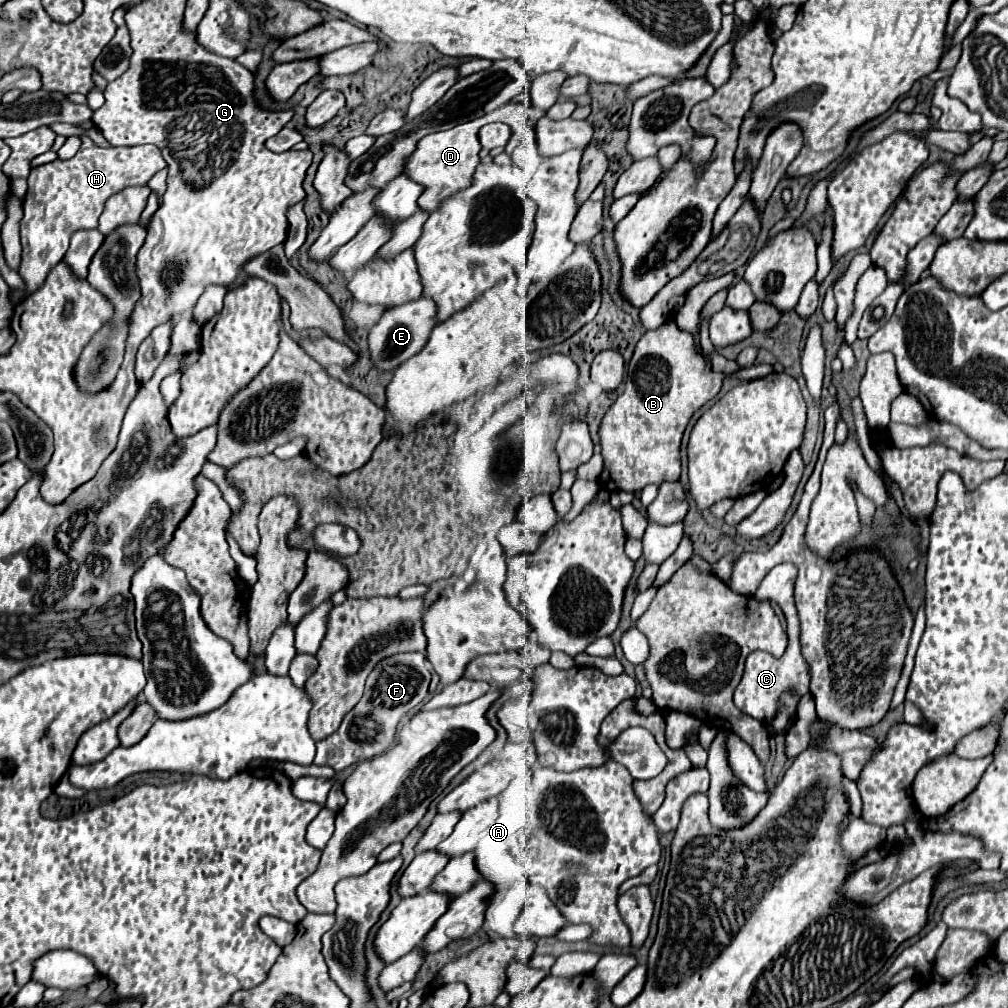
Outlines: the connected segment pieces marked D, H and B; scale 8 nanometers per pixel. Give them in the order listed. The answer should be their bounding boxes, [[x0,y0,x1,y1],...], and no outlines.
[[403,103,525,213],[13,135,165,303],[599,319,723,491]]

